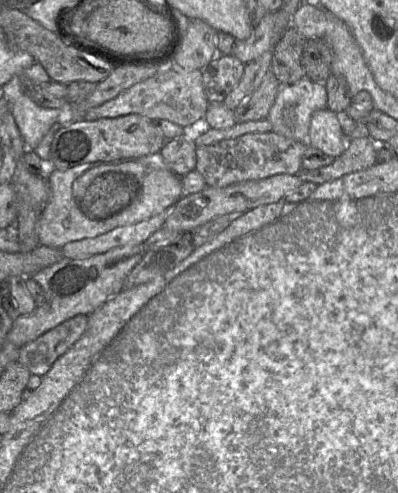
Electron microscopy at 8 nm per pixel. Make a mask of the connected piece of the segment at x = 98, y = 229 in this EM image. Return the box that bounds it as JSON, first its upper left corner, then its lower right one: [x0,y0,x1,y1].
[37,161,120,249]

